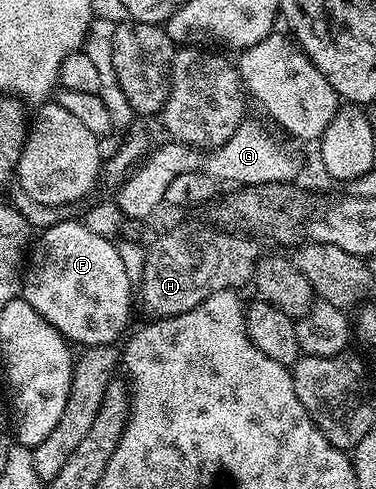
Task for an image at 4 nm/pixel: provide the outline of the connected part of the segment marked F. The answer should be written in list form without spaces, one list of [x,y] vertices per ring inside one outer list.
[[[72,220],[67,222],[58,222],[53,224],[47,230],[42,231],[34,239],[33,245],[29,250],[29,257],[26,259],[25,265],[22,267],[22,291],[21,296],[30,304],[35,311],[41,316],[45,316],[45,320],[49,320],[49,324],[53,324],[53,328],[57,328],[57,332],[61,332],[68,343],[76,344],[80,342],[80,347],[88,346],[110,346],[118,343],[118,338],[122,339],[128,333],[127,321],[131,318],[131,302],[133,306],[133,283],[129,276],[125,274],[124,265],[121,264],[121,257],[118,255],[117,245],[108,235],[98,234],[87,227],[86,221]]]

